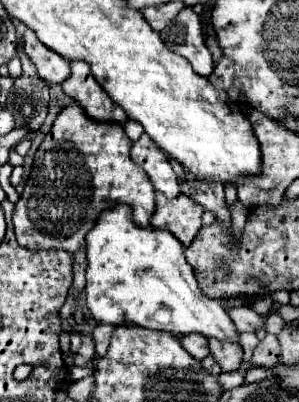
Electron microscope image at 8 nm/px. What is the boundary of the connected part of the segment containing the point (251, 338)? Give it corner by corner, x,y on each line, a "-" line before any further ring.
244,332
240,334
240,345
244,349
244,356
242,360
242,368
250,364
250,359
253,355
253,349
259,344
260,340
255,333

